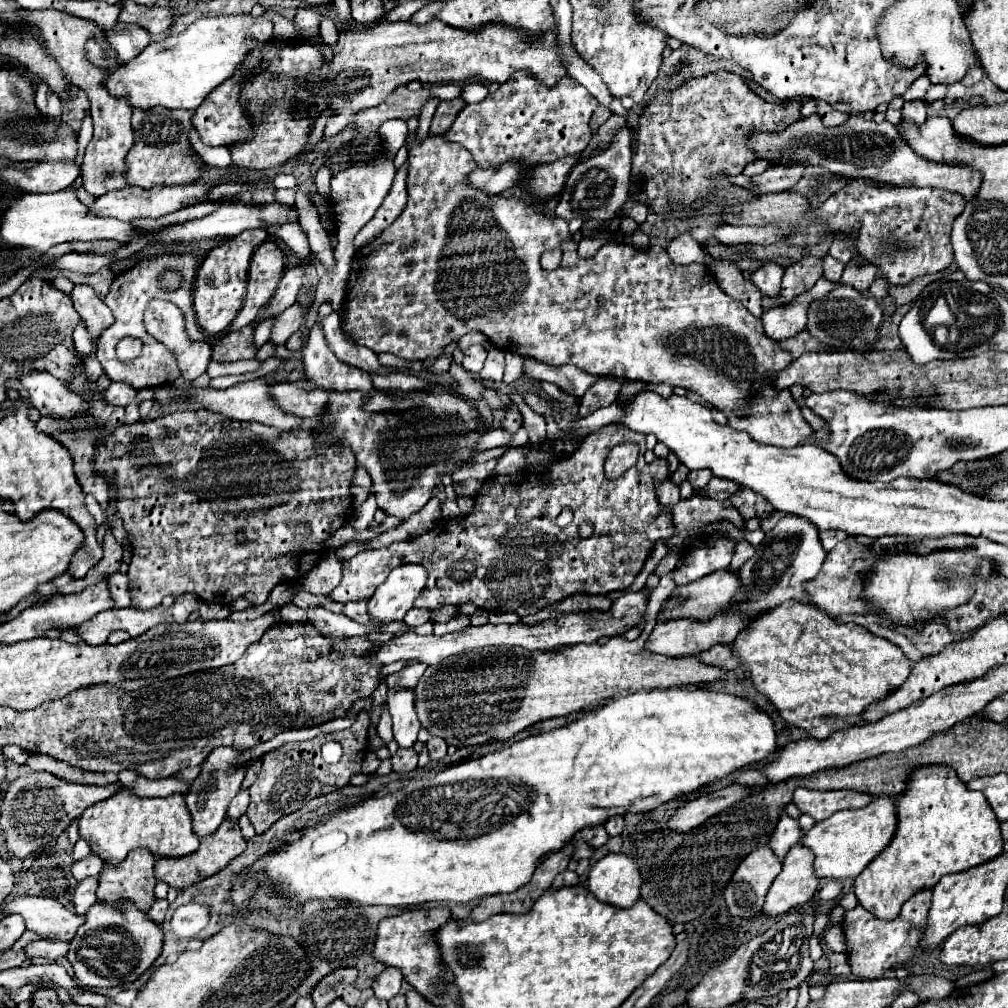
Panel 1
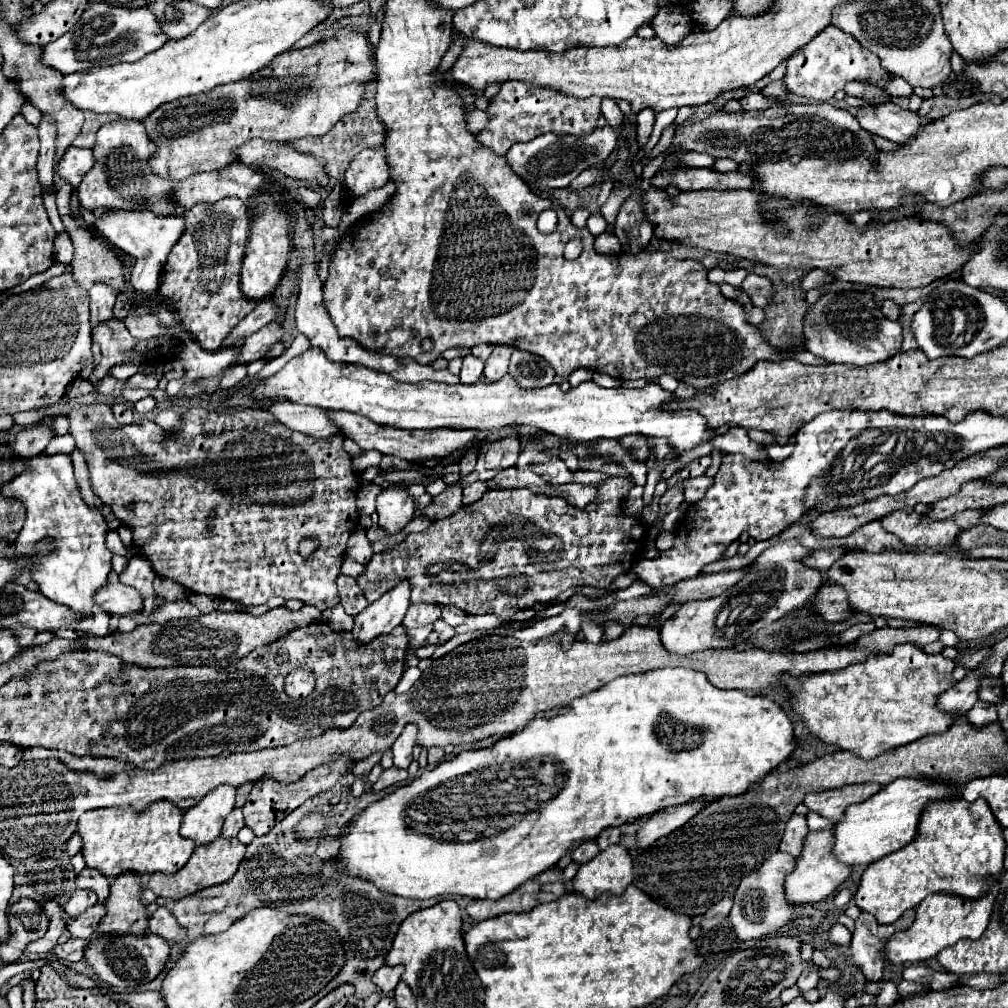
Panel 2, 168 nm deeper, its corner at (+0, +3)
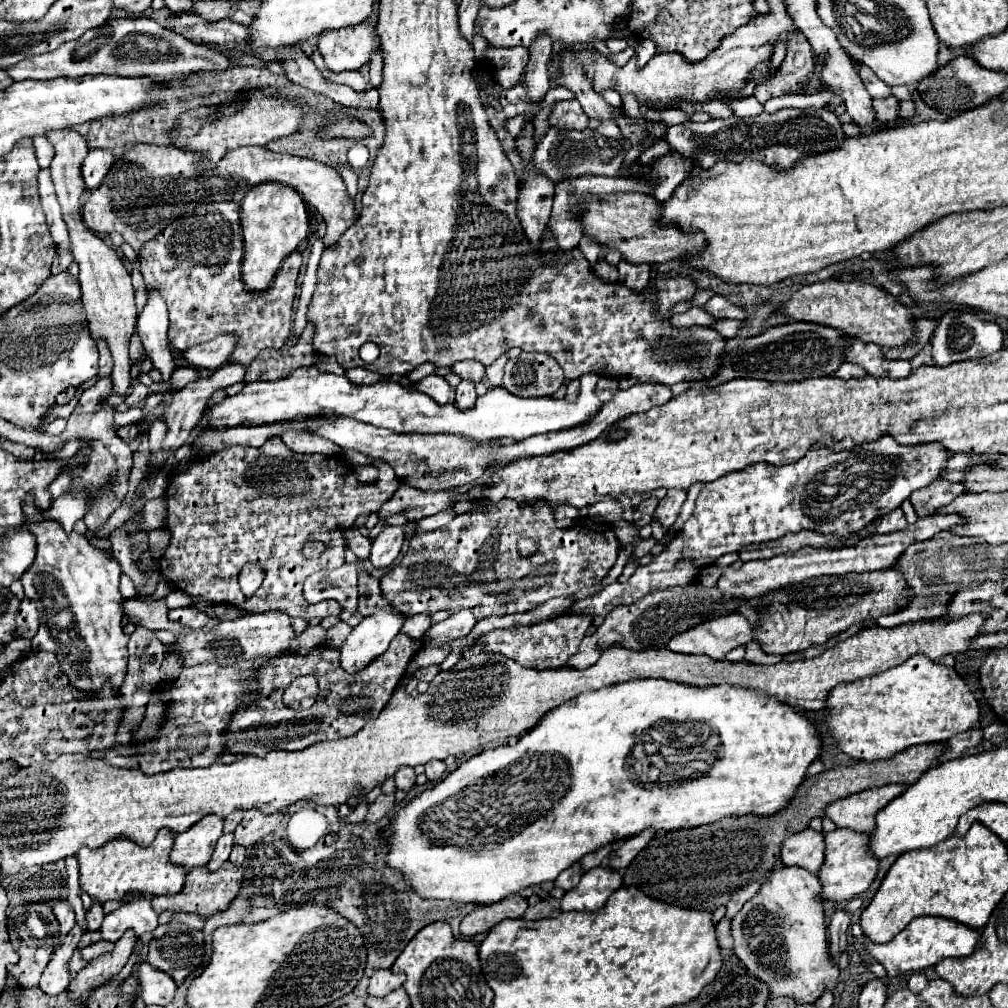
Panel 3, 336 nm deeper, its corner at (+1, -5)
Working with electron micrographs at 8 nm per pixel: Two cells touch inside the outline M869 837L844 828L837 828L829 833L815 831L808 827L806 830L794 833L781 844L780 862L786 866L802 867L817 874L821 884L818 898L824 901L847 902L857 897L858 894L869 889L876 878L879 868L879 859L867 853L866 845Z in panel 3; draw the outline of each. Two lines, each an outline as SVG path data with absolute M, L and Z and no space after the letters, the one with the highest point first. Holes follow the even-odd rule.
M808 827L794 833L781 844L780 862L786 866L802 867L817 874L824 862L824 835Z
M837 828L824 835L824 862L817 871L817 877L821 884L818 898L824 901L847 902L857 897L858 894L869 889L870 884L876 878L879 868L879 859L875 855L867 853L866 845L869 837L866 833L860 833L844 828Z

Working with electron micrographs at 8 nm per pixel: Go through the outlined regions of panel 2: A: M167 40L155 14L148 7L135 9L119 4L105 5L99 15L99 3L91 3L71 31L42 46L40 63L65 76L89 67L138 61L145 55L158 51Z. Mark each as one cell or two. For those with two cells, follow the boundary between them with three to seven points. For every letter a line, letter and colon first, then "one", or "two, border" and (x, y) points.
A: one

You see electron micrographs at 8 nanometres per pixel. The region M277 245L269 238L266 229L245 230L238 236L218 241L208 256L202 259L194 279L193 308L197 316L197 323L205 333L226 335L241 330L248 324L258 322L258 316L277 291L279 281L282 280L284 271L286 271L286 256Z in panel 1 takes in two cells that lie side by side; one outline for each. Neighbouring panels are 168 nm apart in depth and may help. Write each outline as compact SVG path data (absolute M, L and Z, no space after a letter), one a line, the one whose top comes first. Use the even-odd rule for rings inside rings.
M266 229L240 232L238 236L218 241L215 248L202 259L194 279L193 308L197 323L208 335L226 335L228 327L243 307L248 287L248 271L254 249L269 238Z
M268 238L254 249L249 265L244 304L231 323L231 327L228 327L228 333L258 322L258 316L277 291L279 281L286 271L286 256L277 245L275 241Z

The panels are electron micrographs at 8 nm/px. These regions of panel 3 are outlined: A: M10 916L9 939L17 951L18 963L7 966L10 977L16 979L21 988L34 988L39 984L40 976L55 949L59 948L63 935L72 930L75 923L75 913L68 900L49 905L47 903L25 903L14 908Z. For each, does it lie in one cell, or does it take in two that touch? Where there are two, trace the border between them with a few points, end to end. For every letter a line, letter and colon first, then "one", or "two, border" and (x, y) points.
A: two, border (52, 905), (52, 912), (62, 935)

